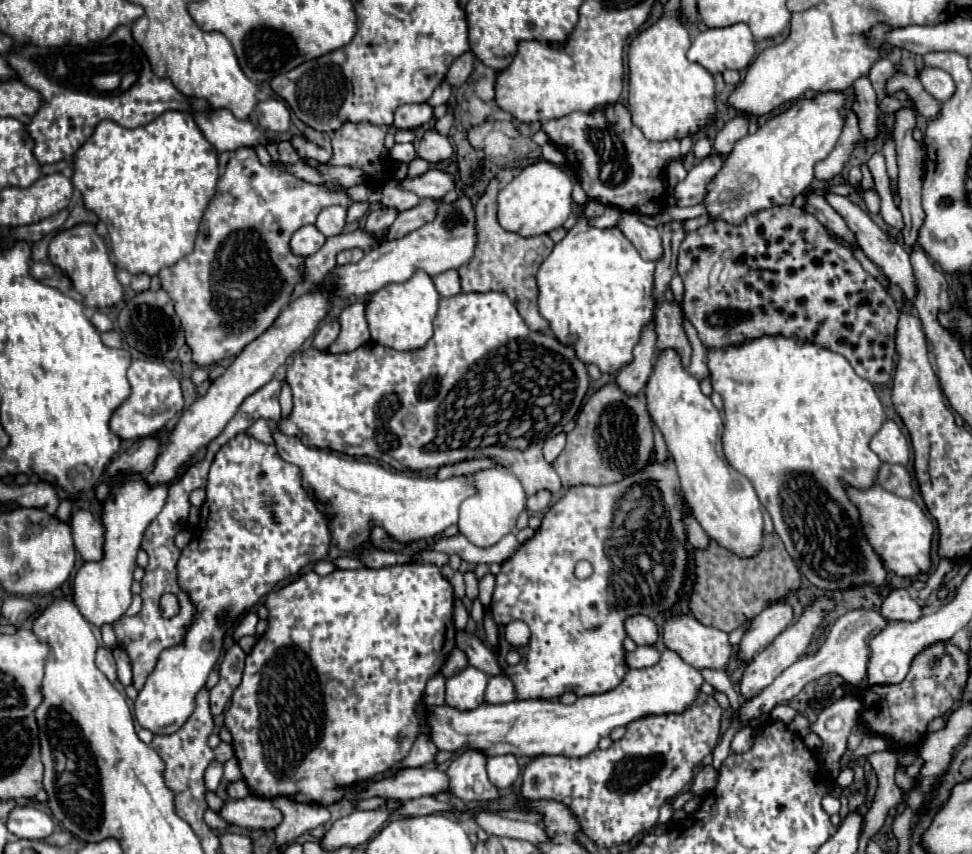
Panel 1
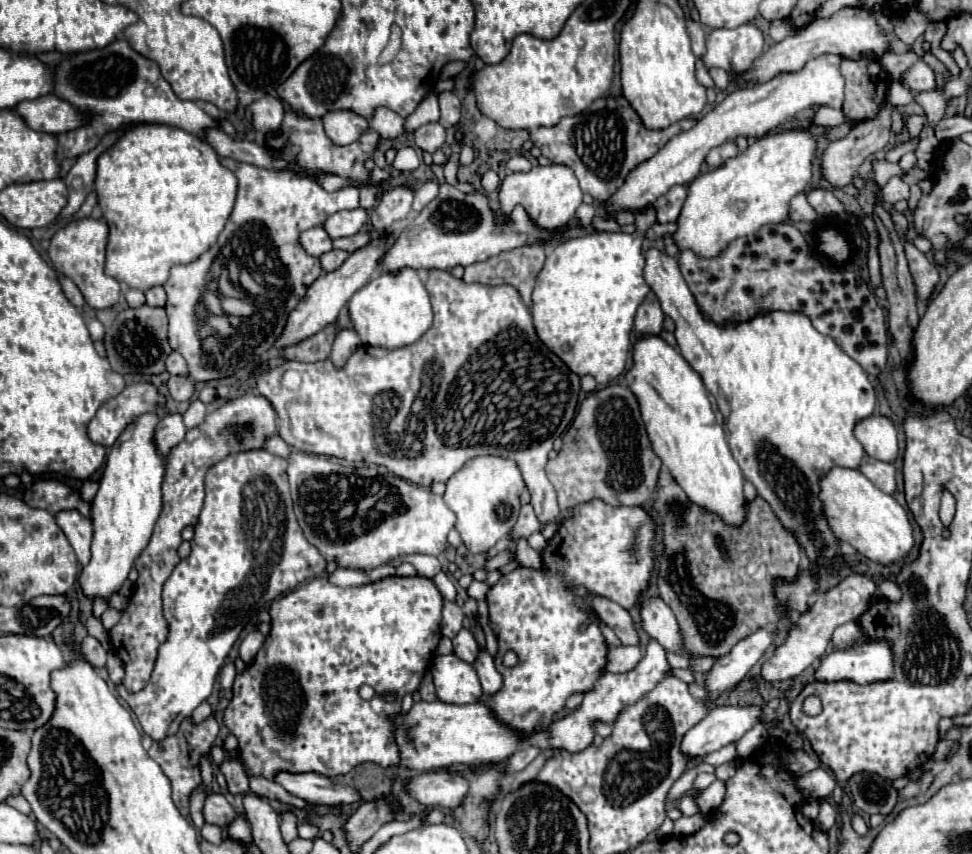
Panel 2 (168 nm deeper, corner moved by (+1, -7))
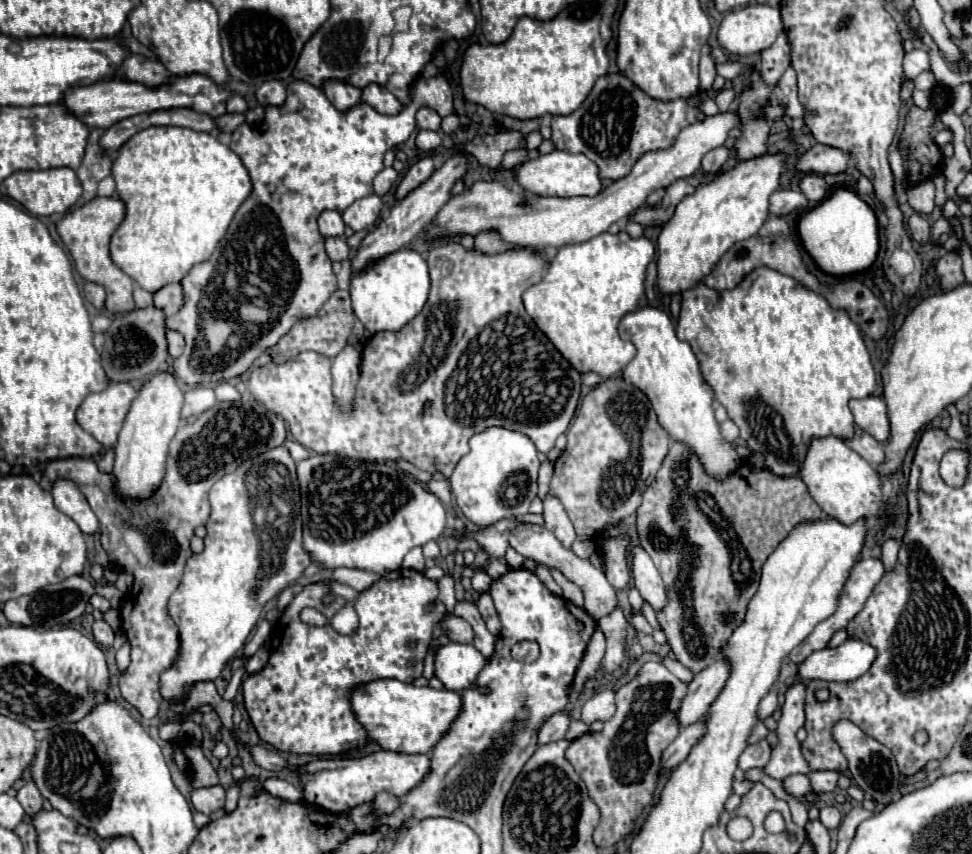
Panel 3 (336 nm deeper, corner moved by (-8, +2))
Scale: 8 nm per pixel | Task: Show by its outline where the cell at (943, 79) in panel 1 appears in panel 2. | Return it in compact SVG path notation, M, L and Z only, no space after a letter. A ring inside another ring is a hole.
M917 60L907 72L903 72L901 84L905 84L911 90L917 90L917 92L925 92L925 90L937 88L935 74L923 60Z

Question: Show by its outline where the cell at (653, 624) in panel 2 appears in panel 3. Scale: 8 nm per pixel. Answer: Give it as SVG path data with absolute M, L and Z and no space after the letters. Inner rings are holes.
M640 547L632 549L632 581L640 591L642 599L650 603L654 611L662 611L666 607L668 593L664 581L660 579L660 573L654 567L650 555Z

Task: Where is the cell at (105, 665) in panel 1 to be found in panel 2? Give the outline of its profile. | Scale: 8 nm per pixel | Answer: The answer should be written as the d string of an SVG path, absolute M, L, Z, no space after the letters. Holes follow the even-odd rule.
M85 636L81 642L81 654L87 658L87 662L91 662L93 666L105 666L107 662L107 652L105 648L99 644L97 638L93 636Z

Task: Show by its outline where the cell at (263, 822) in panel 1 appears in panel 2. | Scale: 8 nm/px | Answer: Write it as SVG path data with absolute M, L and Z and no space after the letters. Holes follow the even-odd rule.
M209 794L203 806L203 818L207 824L217 824L217 826L225 826L231 824L235 820L235 810L233 806L225 800L223 794Z

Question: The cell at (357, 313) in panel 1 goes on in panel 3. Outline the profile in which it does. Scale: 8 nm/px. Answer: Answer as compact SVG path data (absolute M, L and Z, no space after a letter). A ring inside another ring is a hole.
M358 343L346 345L338 357L334 357L332 363L332 379L334 379L334 395L338 399L338 405L348 411L352 407L354 387L358 383L360 375L360 347Z

